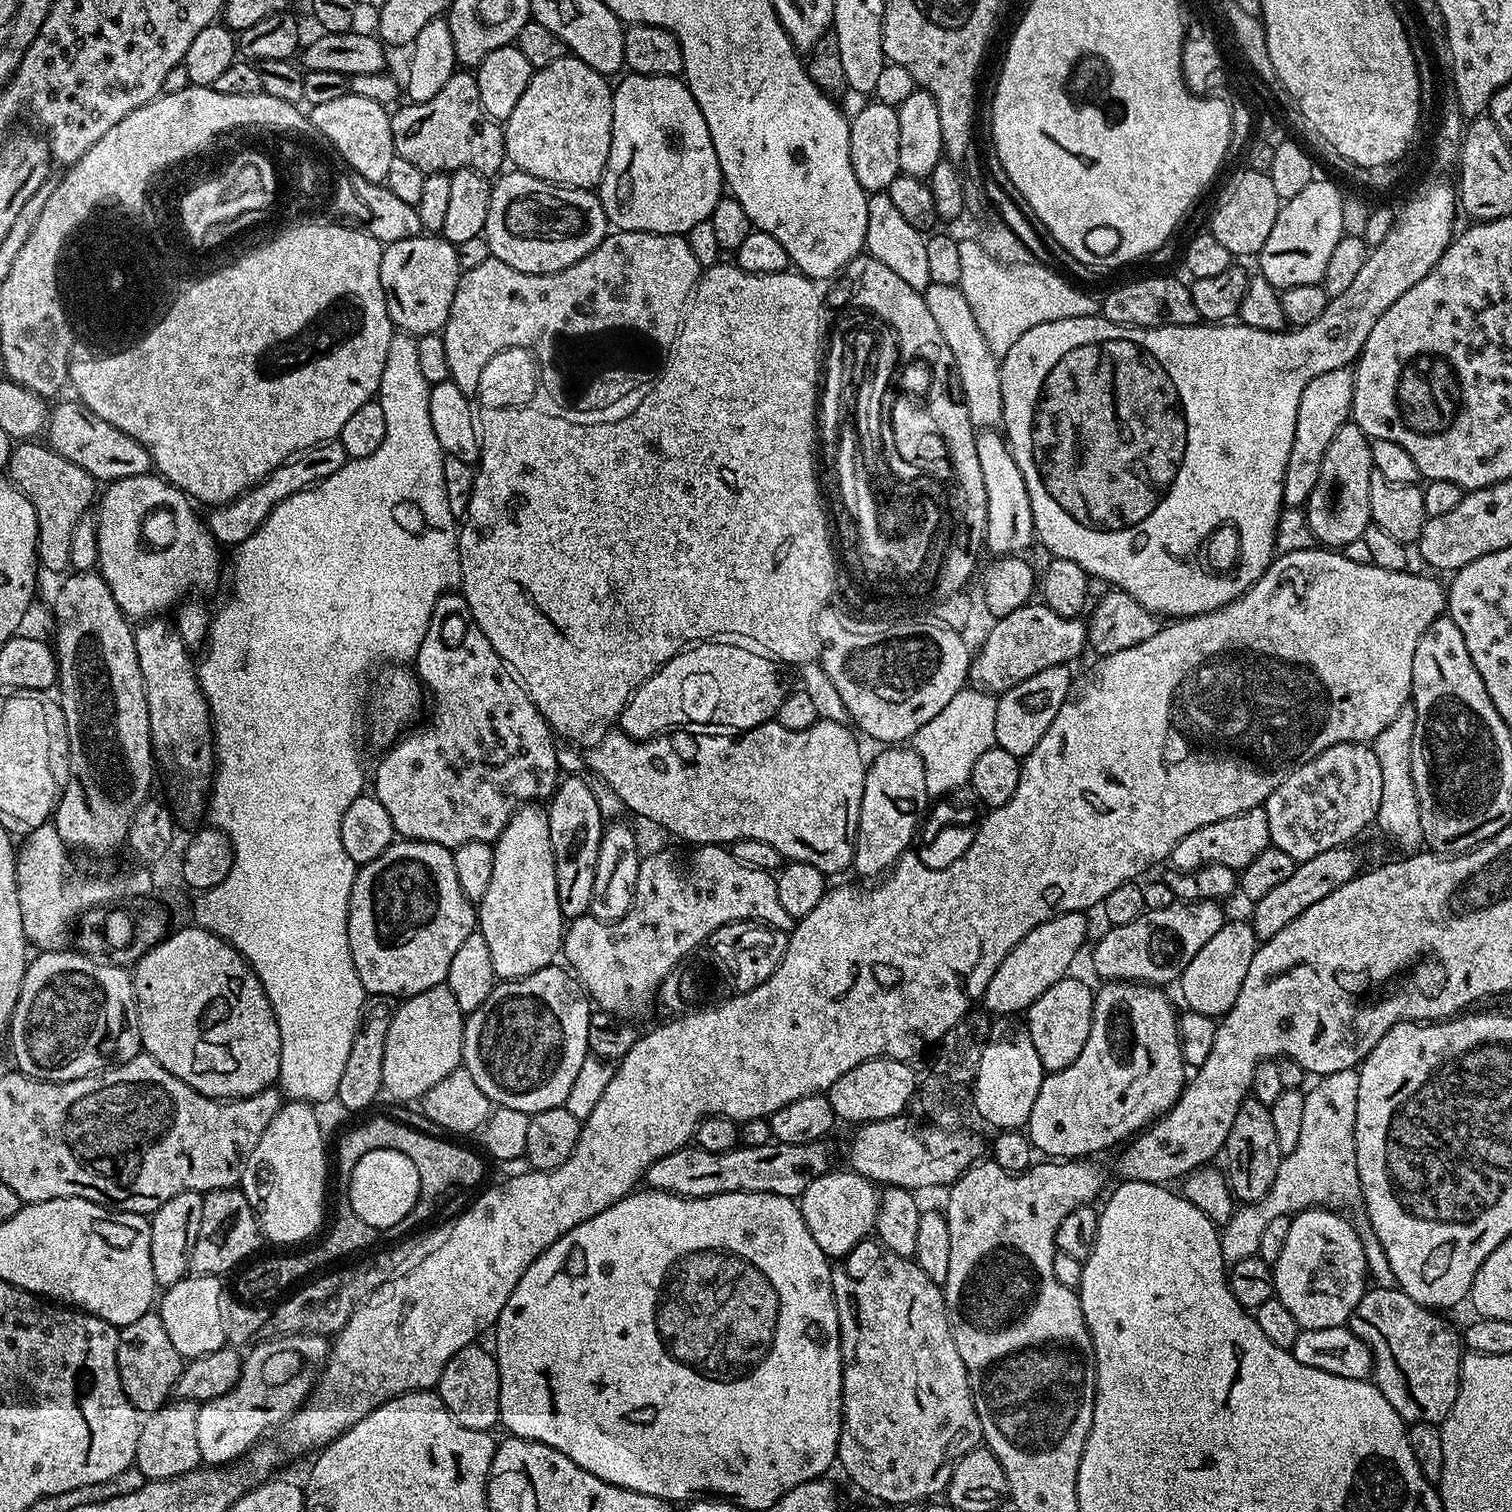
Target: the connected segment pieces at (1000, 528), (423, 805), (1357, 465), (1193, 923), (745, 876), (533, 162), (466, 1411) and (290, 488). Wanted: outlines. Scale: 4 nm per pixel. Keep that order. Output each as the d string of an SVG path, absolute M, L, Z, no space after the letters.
M980 430L976 433L978 446L978 463L982 470L982 493L988 500L988 530L986 548L997 557L1009 554L1020 554L1034 544L1034 518L1030 510L1030 494L1026 490L1026 482L1022 478L1022 470L1018 470L1018 462L1014 462L1012 449L1004 438L996 440L997 433L992 430Z
M459 591L446 592L438 598L438 602L434 602L434 610L430 614L430 622L426 626L426 638L422 638L422 646L414 661L414 671L430 697L430 704L436 707L436 716L430 717L421 728L413 727L411 730L405 731L400 739L381 755L384 757L381 758L380 765L376 768L376 789L374 789L376 800L382 802L382 806L386 806L386 814L390 814L390 822L394 826L397 837L406 840L434 842L438 846L446 846L450 849L462 846L466 842L492 844L499 838L502 830L510 822L510 818L523 804L547 801L556 791L562 773L556 757L558 744L555 744L557 741L554 739L553 729L549 728L547 720L536 711L534 702L528 697L527 690L516 679L512 669L505 664L503 658L497 654L496 648L486 638L486 634L482 634L482 630L470 610L467 598Z
M1355 422L1341 426L1334 434L1334 442L1326 446L1326 458L1322 458L1322 474L1310 494L1306 505L1308 528L1316 535L1315 543L1329 550L1342 550L1350 542L1361 539L1368 525L1370 514L1370 474L1372 446L1370 438Z
M1181 900L1163 910L1146 910L1134 922L1126 922L1126 926L1112 926L1108 933L1092 948L1092 968L1104 982L1113 980L1130 980L1134 984L1150 984L1153 986L1168 986L1168 983L1179 981L1186 966L1222 930L1226 915L1219 903L1214 900Z
M701 844L693 847L692 852L688 856L688 865L685 868L679 868L676 860L668 852L656 852L653 856L645 855L640 862L640 873L638 874L638 886L634 894L634 902L630 906L630 910L620 920L599 920L592 915L579 916L578 919L571 921L567 925L564 939L562 941L562 956L568 959L567 967L574 973L577 981L582 985L585 993L590 997L591 1003L595 1005L599 1011L609 1012L615 1016L619 1016L621 1020L629 1022L639 1021L639 1016L644 1016L655 1005L658 1000L658 989L660 983L666 978L666 974L670 974L670 970L674 970L674 966L679 960L683 960L685 956L695 953L696 948L703 945L709 938L710 934L714 934L714 930L718 930L727 924L733 924L739 920L751 920L753 922L763 922L769 928L777 928L786 933L791 933L795 928L797 917L786 914L786 910L782 907L782 901L778 898L778 886L776 885L776 876L771 872L763 872L762 870L750 870L746 866L742 866L742 862L738 862L732 857L731 851L727 847L718 844Z
M571 54L558 58L558 62L550 62L550 66L535 69L526 90L522 90L522 98L518 98L510 118L502 124L507 163L513 169L545 180L547 184L558 184L566 188L595 189L604 176L606 162L610 158L614 122L613 91L609 77L586 66L586 62Z
M479 1343L468 1344L442 1370L438 1395L448 1408L448 1413L462 1426L483 1432L495 1429L500 1418L500 1375L495 1355Z
M339 439L327 440L324 444L318 444L315 448L309 448L306 452L301 452L295 458L287 460L285 464L280 464L268 477L260 484L255 484L253 488L247 488L238 498L234 498L229 504L221 504L213 507L209 516L206 516L206 523L216 539L216 543L221 546L235 546L241 544L286 498L298 494L303 488L310 488L314 484L319 484L330 474L334 474L350 457L346 450L340 445Z

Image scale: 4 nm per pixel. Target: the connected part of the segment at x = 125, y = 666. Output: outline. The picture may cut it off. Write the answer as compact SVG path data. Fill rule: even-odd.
M74 572L57 592L52 604L54 614L54 651L57 661L58 703L63 710L68 736L68 775L60 802L56 805L54 823L62 842L69 849L81 848L104 856L123 845L134 814L149 799L152 788L154 749L146 706L142 670L138 666L135 631L114 601L113 592L99 573Z

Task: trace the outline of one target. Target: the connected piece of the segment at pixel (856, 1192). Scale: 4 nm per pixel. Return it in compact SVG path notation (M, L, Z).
M830 1170L806 1186L806 1190L798 1197L798 1203L810 1234L814 1234L814 1242L818 1242L825 1256L839 1258L847 1256L848 1251L861 1240L869 1239L876 1227L880 1192L877 1185L856 1172Z

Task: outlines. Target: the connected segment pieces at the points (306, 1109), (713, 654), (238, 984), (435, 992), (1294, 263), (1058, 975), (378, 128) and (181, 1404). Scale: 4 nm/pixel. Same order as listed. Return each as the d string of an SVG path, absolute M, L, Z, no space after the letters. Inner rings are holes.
M307 1100L281 1103L278 1114L262 1130L258 1146L254 1146L244 1164L239 1187L246 1194L267 1243L300 1244L321 1231L330 1156L324 1153L324 1132L316 1112Z
M700 642L669 656L667 662L660 665L659 670L637 688L634 695L629 696L628 705L618 717L619 731L625 732L632 740L651 740L677 726L692 726L688 724L715 726L720 730L747 730L769 723L778 706L782 706L782 698L786 698L790 691L789 685L784 685L781 665L763 651L720 643Z
M199 926L184 928L181 932L173 931L165 936L160 944L154 945L149 952L144 953L131 969L132 989L136 995L136 1013L140 1027L140 1047L147 1055L155 1058L170 1074L182 1078L186 1086L198 1090L198 1094L209 1096L215 1100L244 1100L248 1096L258 1094L262 1090L273 1087L280 1079L280 1059L282 1058L282 1042L278 1034L278 1022L270 1002L266 998L266 990L256 976L254 969L244 961L244 955L232 944L228 944L208 929Z
M447 983L430 986L430 990L422 990L422 994L414 994L403 1001L404 1004L392 1013L390 1031L386 1034L386 1054L382 1054L383 1091L388 1092L396 1100L419 1101L430 1090L430 1086L438 1086L446 1074L461 1067L464 1059L464 1021L466 1013L460 1009L454 994L450 994Z
M1314 178L1306 190L1283 201L1278 218L1274 218L1274 230L1270 230L1270 238L1266 238L1266 246L1262 246L1258 257L1259 275L1265 276L1278 290L1321 283L1334 246L1345 236L1342 226L1344 198L1345 193L1340 192L1338 185Z
M1060 912L1034 926L1034 930L1030 930L1030 934L1026 934L1026 938L1022 938L1022 942L1018 942L1006 958L1002 958L998 970L994 970L994 978L990 978L982 997L983 1007L989 1013L996 1012L992 1014L997 1017L1027 1013L1033 1002L1042 998L1054 982L1065 979L1071 973L1068 971L1088 936L1088 918L1083 912Z
M349 91L330 102L311 106L310 117L319 135L336 147L337 154L349 164L351 171L372 183L384 181L390 171L390 162L397 156L392 137L392 117L385 105Z
M176 1398L143 1417L134 1467L142 1470L145 1481L177 1480L182 1474L201 1467L197 1437L199 1409L199 1403Z

